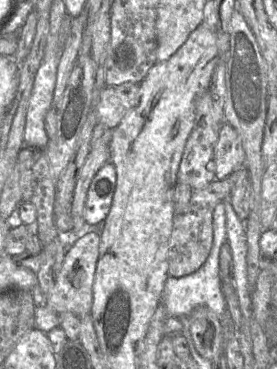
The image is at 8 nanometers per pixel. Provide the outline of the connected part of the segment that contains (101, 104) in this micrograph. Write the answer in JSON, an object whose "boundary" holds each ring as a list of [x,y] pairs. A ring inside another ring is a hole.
{"boundary":[[[140,82],[103,88],[96,103],[99,124],[114,129],[140,101]]]}

